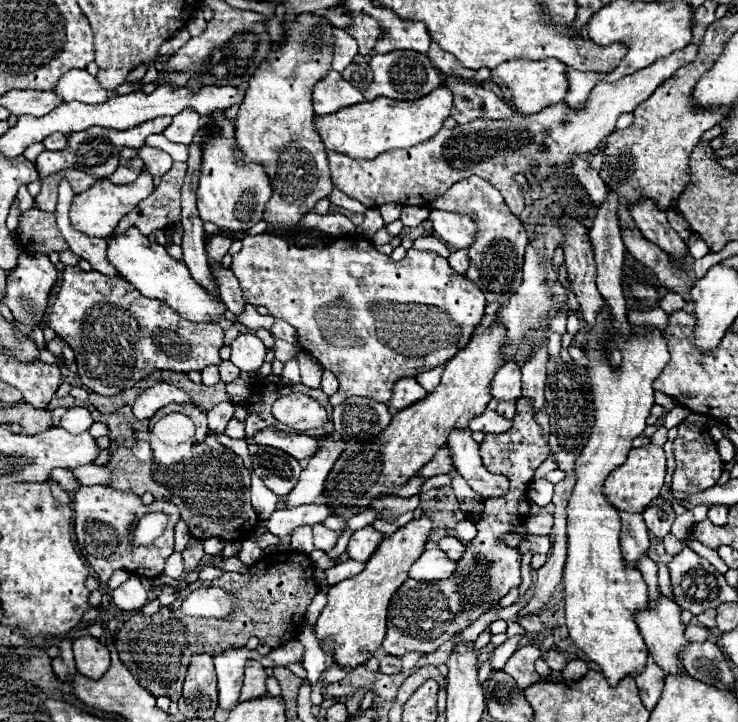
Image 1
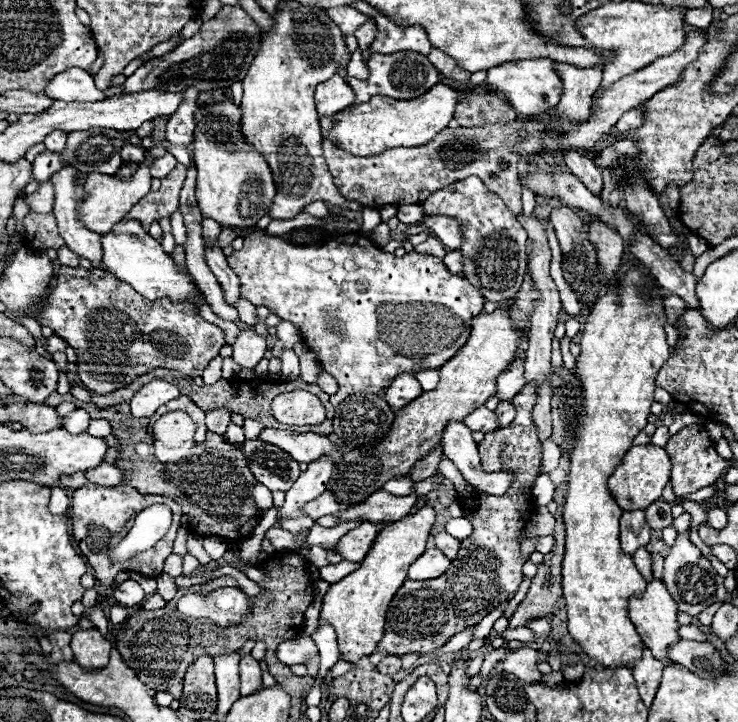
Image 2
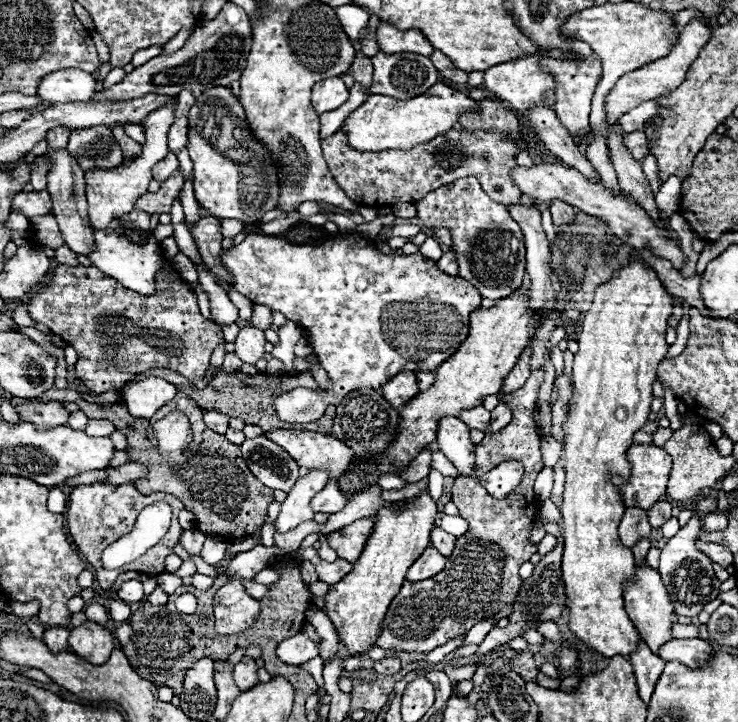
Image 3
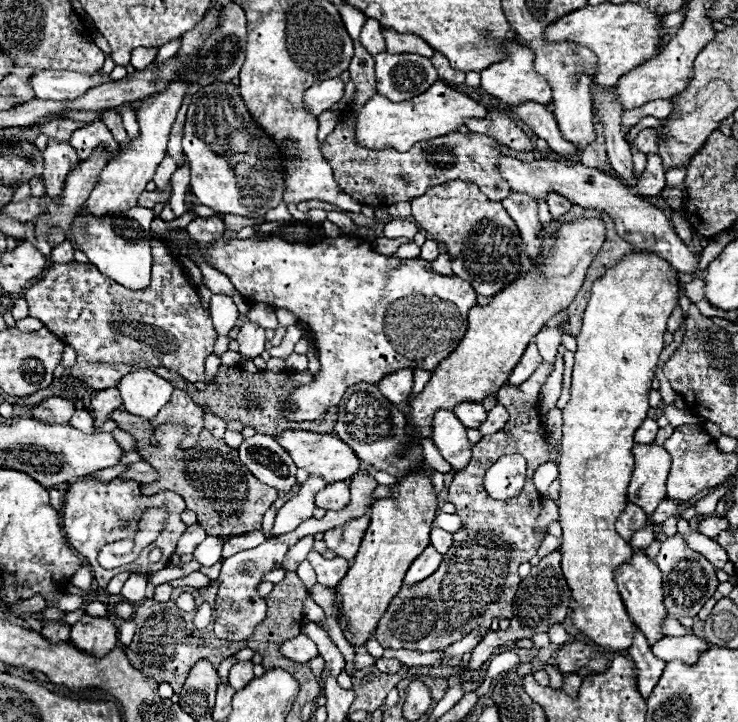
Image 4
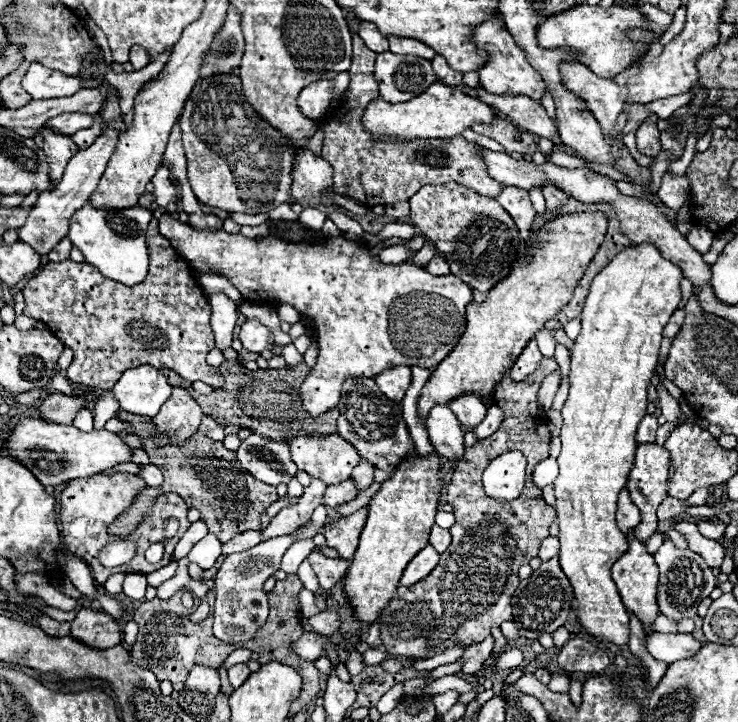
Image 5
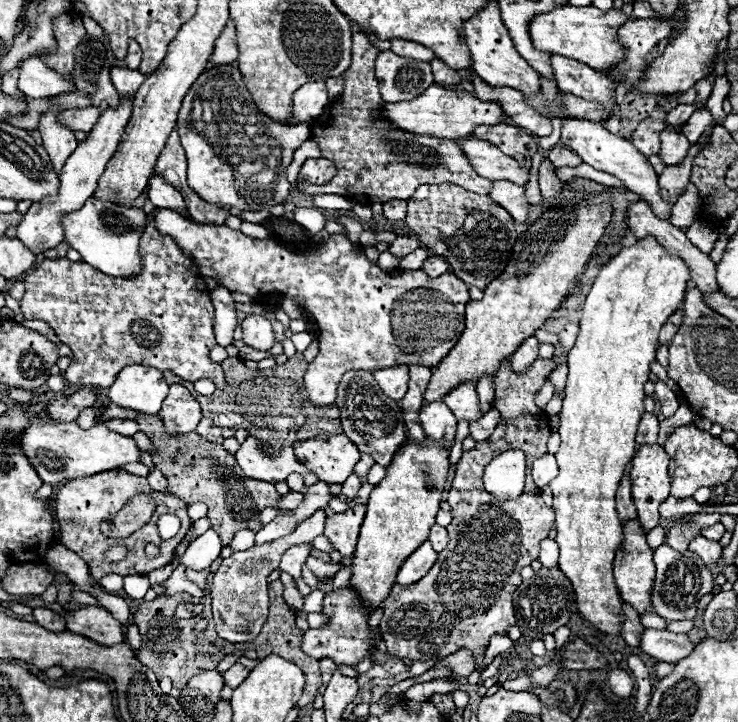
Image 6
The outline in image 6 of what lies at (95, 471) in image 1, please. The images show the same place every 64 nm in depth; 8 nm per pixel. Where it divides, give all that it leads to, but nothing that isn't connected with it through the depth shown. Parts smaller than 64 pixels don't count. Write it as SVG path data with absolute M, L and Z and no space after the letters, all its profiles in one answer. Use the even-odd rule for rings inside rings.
M150 468L150 472L148 472L146 478L148 478L148 484L150 484L152 490L168 494L168 492L166 492L166 478L164 478L164 474L162 474L158 468Z

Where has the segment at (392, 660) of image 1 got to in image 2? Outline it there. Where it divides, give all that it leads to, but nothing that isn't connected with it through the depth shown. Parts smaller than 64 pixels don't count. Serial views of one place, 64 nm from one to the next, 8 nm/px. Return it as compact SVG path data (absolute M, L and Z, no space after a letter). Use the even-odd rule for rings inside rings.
M384 656L382 658L382 662L378 664L378 672L382 672L382 674L396 674L398 670L402 668L402 664L400 664L400 658L398 656Z

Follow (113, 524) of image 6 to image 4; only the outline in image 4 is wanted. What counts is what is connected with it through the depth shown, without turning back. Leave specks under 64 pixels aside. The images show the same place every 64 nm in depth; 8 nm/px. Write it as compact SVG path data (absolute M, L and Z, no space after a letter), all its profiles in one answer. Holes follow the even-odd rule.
M118 408L110 416L122 428L124 432L132 434L136 440L136 452L154 466L160 474L160 482L152 484L140 484L140 490L144 496L152 496L164 490L176 492L186 500L188 510L194 510L198 514L198 524L206 530L210 536L220 536L224 540L242 536L254 530L260 530L262 518L266 510L272 506L272 502L278 498L278 492L262 482L258 482L246 466L238 462L238 450L226 446L224 438L214 438L208 430L200 432L198 446L186 448L184 456L160 456L160 450L150 444L150 422L132 414L126 414L126 410Z

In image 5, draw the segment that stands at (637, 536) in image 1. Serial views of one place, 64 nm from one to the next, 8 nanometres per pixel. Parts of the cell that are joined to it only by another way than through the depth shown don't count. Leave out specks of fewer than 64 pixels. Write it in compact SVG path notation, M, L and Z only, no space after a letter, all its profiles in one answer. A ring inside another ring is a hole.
M622 490L620 498L618 498L618 512L616 512L616 524L618 528L628 534L632 528L638 526L640 522L640 510L632 504L630 496L628 496L628 490Z

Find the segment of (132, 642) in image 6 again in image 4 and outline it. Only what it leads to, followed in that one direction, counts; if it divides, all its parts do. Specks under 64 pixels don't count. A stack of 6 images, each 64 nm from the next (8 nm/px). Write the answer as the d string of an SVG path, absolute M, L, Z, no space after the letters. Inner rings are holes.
M128 620L118 629L118 632L119 641L128 646L132 642L134 634L136 634L136 624L132 620Z

